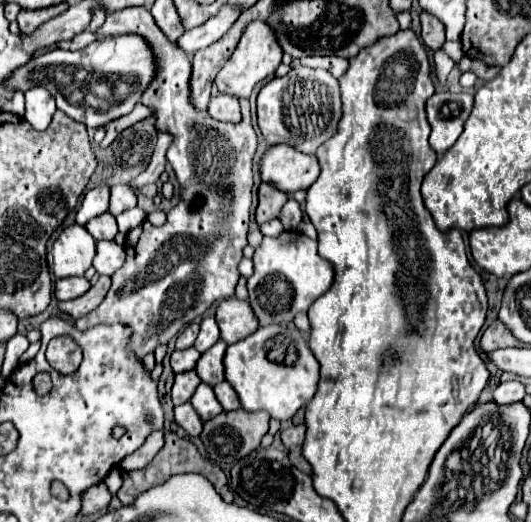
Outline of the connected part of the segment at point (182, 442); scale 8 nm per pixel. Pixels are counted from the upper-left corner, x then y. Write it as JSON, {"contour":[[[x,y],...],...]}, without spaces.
{"contour":[[[168,431],[168,433],[164,435],[164,447],[156,453],[156,457],[154,457],[144,469],[138,469],[138,471],[132,471],[132,473],[122,473],[124,485],[122,485],[120,491],[118,491],[118,499],[122,501],[122,505],[132,505],[132,501],[134,501],[134,497],[138,497],[138,493],[142,493],[142,491],[146,491],[146,489],[150,489],[150,487],[154,487],[154,485],[160,485],[160,483],[168,481],[172,475],[192,473],[192,471],[194,471],[194,473],[200,473],[200,475],[204,475],[208,481],[212,481],[214,489],[222,495],[222,499],[224,499],[226,503],[232,503],[232,491],[230,491],[230,487],[228,487],[228,479],[226,479],[224,471],[222,471],[218,465],[214,465],[214,463],[210,463],[208,459],[204,459],[204,457],[198,453],[198,449],[194,447],[194,443],[190,443],[188,439],[178,437],[178,435],[172,433],[172,431]]]}

